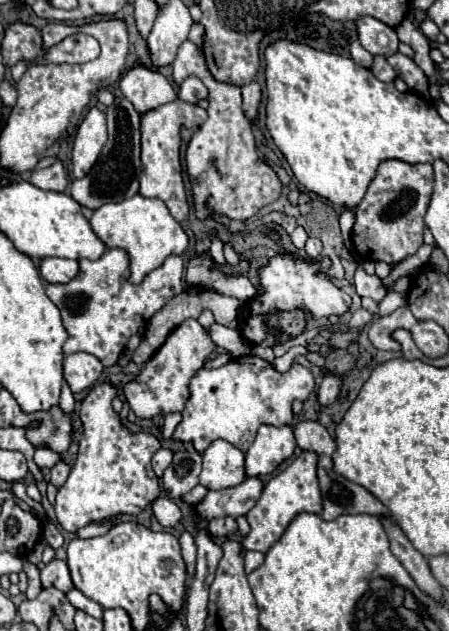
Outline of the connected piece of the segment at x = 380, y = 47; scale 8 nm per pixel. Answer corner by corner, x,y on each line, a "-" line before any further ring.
364,16
356,24
360,30
360,42
370,54
390,56
398,52
398,36
394,28
372,16

